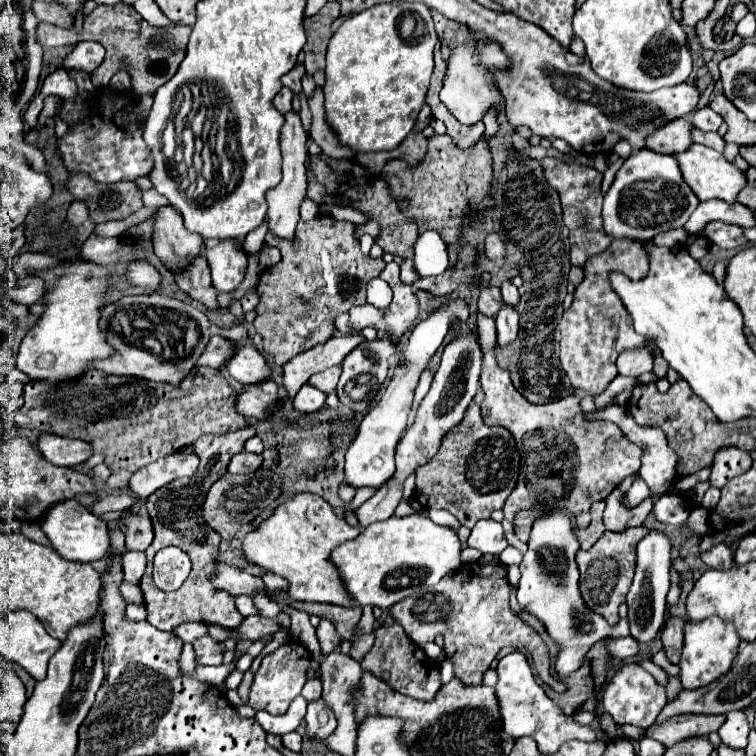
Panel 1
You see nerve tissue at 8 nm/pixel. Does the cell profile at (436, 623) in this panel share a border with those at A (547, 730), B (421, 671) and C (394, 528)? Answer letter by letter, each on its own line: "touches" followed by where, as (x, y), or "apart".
A: touches (527, 657)
B: touches (405, 633)
C: touches (399, 601)

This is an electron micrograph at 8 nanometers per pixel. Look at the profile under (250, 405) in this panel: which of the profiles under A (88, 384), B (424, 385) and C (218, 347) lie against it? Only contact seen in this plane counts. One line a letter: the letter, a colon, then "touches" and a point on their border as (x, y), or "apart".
A: touches (235, 408)
B: apart
C: apart

